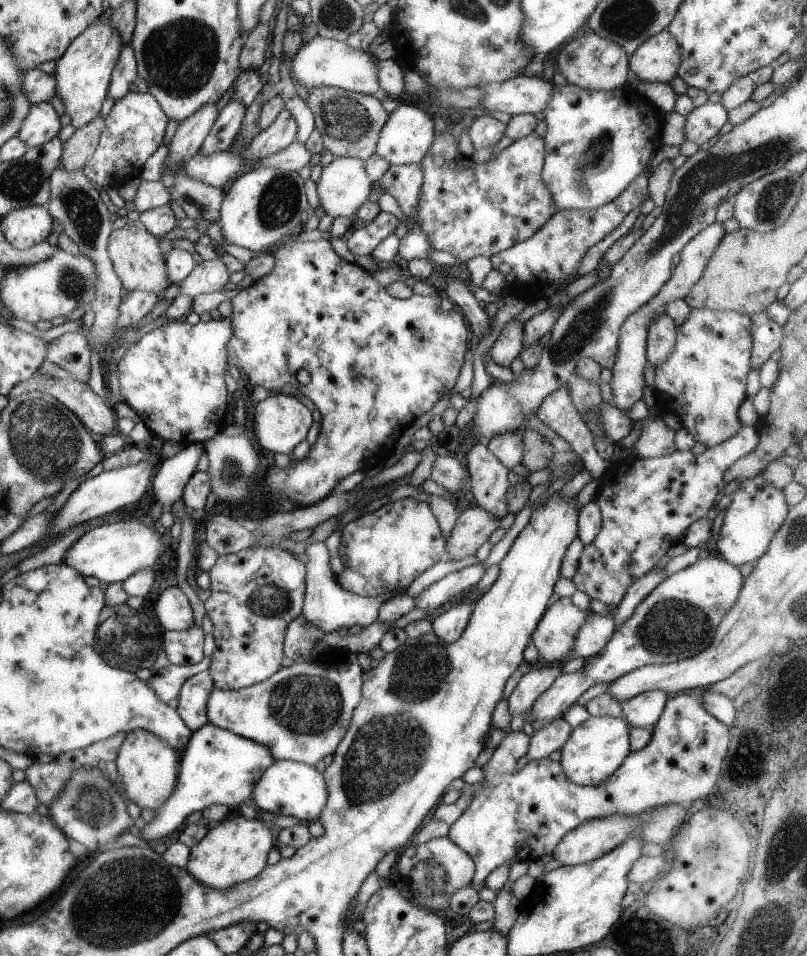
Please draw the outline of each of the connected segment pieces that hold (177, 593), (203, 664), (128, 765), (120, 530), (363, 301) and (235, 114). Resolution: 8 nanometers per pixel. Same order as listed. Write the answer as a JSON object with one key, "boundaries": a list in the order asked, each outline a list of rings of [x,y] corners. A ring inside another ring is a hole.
{"boundaries":[[[[178,585],[164,590],[158,597],[155,611],[165,631],[185,631],[194,626],[192,607]]],[[[206,656],[193,665],[173,665],[160,669],[156,674],[147,680],[148,686],[156,692],[156,696],[160,698],[160,702],[167,703],[172,698],[179,695],[182,685],[188,678],[208,670],[210,666],[210,657]]],[[[144,729],[127,733],[115,760],[126,798],[132,800],[141,809],[158,810],[172,796],[176,788],[179,759],[180,753],[155,734]]],[[[128,518],[120,522],[100,525],[80,536],[80,540],[76,540],[66,550],[62,562],[78,570],[85,577],[94,576],[106,584],[123,582],[128,576],[132,576],[134,572],[142,568],[156,566],[156,562],[164,554],[166,546],[162,542],[162,536],[152,530],[150,523]]],[[[287,239],[279,244],[278,250],[274,253],[274,268],[270,274],[254,280],[247,288],[241,289],[236,296],[231,298],[232,302],[232,336],[227,344],[227,355],[229,365],[241,369],[241,371],[251,378],[253,384],[264,386],[266,390],[276,390],[282,388],[285,384],[290,384],[298,389],[302,395],[308,396],[315,404],[315,407],[321,412],[322,422],[319,436],[312,446],[309,446],[308,456],[302,460],[292,460],[290,465],[285,468],[279,468],[276,464],[269,467],[263,476],[260,476],[256,483],[249,485],[250,496],[244,504],[234,504],[228,506],[224,504],[221,511],[227,515],[232,515],[238,520],[253,524],[255,521],[266,518],[268,514],[276,513],[278,510],[296,510],[296,508],[306,508],[314,503],[320,502],[323,498],[334,493],[336,486],[341,480],[357,470],[374,472],[384,467],[386,460],[393,453],[395,445],[405,430],[409,428],[415,420],[422,414],[432,410],[434,403],[444,396],[449,390],[454,388],[456,380],[460,375],[460,370],[464,364],[464,354],[468,351],[471,344],[471,337],[474,335],[470,332],[469,324],[464,320],[465,316],[457,308],[449,311],[443,311],[440,308],[441,294],[434,296],[412,295],[407,299],[392,298],[386,288],[380,286],[374,276],[368,271],[355,263],[343,261],[342,258],[332,249],[329,240],[319,239],[316,241],[297,242]],[[306,370],[311,376],[308,384],[301,384],[298,381],[298,372]]],[[[229,101],[218,114],[199,151],[202,154],[226,151],[242,128],[246,110],[244,104]]]]}

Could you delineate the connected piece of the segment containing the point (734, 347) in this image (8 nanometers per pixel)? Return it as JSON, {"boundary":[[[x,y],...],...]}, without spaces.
{"boundary":[[[692,308],[686,322],[682,326],[676,325],[676,344],[672,354],[655,368],[653,388],[661,414],[678,416],[682,426],[694,436],[694,440],[706,447],[730,440],[742,428],[738,408],[747,398],[746,377],[752,368],[753,336],[750,326],[752,326],[751,317],[736,311]]]}

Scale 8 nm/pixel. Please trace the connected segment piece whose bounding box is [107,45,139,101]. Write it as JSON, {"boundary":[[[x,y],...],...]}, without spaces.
{"boundary":[[[124,45],[118,58],[118,62],[112,71],[108,98],[120,100],[124,94],[130,91],[130,85],[138,76],[136,56],[131,45]]]}

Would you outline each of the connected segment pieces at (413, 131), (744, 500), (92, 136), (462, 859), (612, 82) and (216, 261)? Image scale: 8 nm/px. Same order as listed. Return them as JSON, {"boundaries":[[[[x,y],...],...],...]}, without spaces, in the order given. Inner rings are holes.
{"boundaries":[[[[401,102],[394,112],[390,113],[388,122],[380,130],[376,146],[376,154],[392,165],[420,163],[424,154],[428,152],[430,144],[436,138],[434,119],[432,115],[420,109],[414,102]]],[[[763,473],[746,479],[736,488],[727,507],[715,554],[737,567],[752,560],[757,561],[766,554],[770,541],[784,524],[789,508],[784,491],[770,486]]],[[[96,116],[92,122],[85,124],[82,128],[75,129],[74,134],[63,142],[62,166],[66,170],[80,170],[84,168],[86,162],[99,143],[102,128],[104,128],[105,118]]],[[[438,837],[419,845],[410,845],[398,860],[397,881],[406,889],[414,904],[429,908],[430,912],[442,911],[448,898],[471,884],[475,875],[473,860],[450,837]]],[[[594,32],[584,33],[583,36],[568,42],[556,56],[554,66],[569,84],[588,90],[614,90],[614,88],[627,86],[630,81],[630,60],[624,48]]],[[[218,255],[212,260],[197,264],[177,289],[180,295],[186,294],[194,298],[204,292],[222,292],[229,280],[230,273]]]]}

